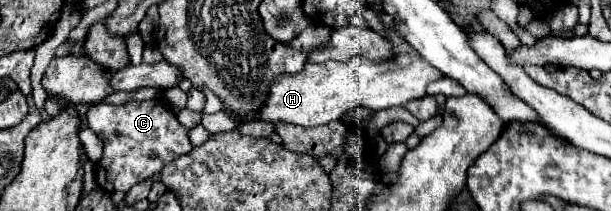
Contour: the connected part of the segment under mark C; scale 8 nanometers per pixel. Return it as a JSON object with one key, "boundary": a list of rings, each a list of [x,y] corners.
{"boundary":[[[131,101],[131,103],[119,105],[119,107],[99,103],[89,109],[87,121],[89,121],[89,127],[97,133],[97,137],[105,143],[103,157],[97,163],[97,169],[99,169],[97,171],[97,185],[103,187],[107,193],[129,191],[133,185],[137,185],[153,175],[159,175],[167,163],[171,163],[173,159],[177,159],[193,149],[187,129],[177,121],[177,115],[167,107],[167,103],[163,103],[163,107],[159,107],[157,101],[143,101],[143,103]]]}

